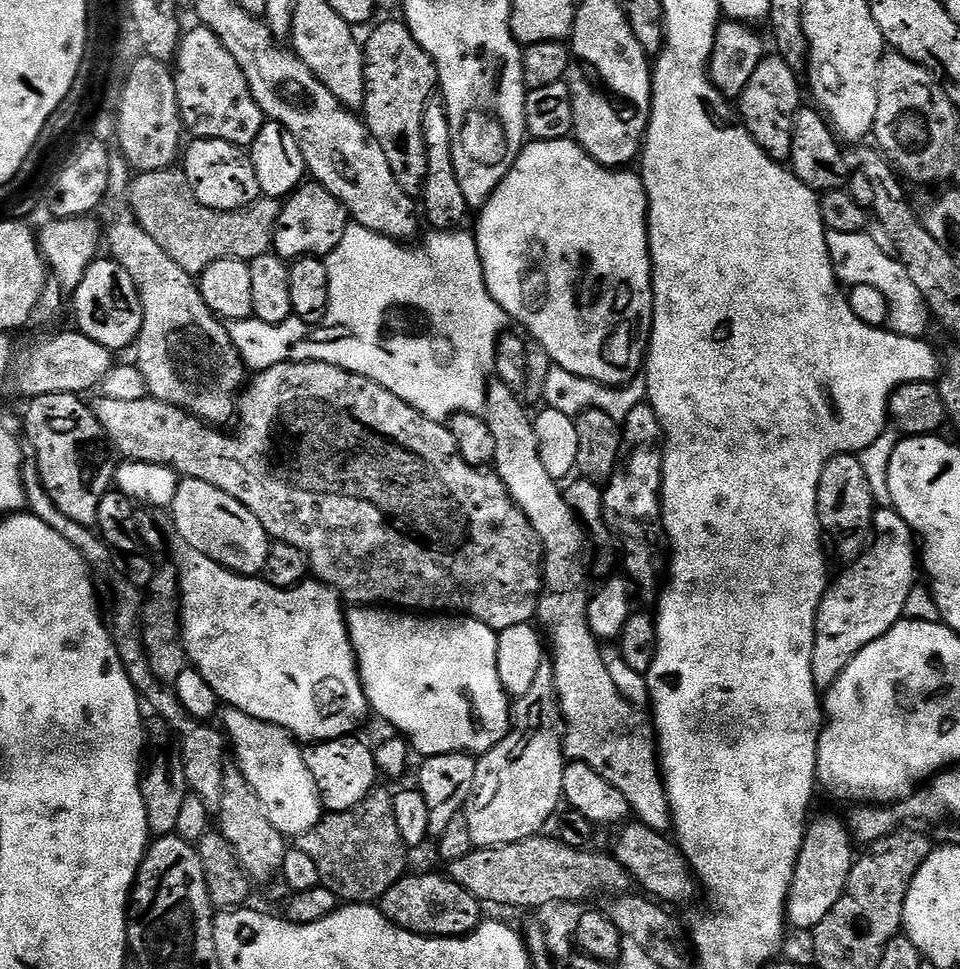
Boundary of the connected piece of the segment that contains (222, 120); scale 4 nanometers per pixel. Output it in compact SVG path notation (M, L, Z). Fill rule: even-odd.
M203 26L195 27L181 35L180 48L174 61L177 102L183 127L201 140L221 140L245 150L251 149L265 126L264 112L258 102L254 102L254 94L250 94L242 66L224 58L228 56L228 51L222 42L218 42L218 34ZM188 56L204 57L194 61L188 68ZM212 56L221 56L224 60L215 60Z

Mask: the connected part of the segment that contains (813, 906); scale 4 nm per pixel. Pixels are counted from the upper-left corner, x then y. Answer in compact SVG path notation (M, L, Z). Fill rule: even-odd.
M820 816L811 821L804 833L802 850L798 854L798 862L794 870L794 878L788 895L786 920L796 928L811 930L830 914L834 902L842 898L846 882L850 878L850 870L854 863L854 837L849 825L844 824L836 816Z

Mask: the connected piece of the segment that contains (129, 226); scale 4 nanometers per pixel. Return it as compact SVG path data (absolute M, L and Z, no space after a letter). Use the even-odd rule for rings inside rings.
M113 151L110 158L110 186L104 195L102 213L106 225L106 252L115 260L126 274L130 274L130 282L134 282L134 290L138 290L138 298L142 302L142 330L136 335L134 345L134 363L142 374L144 385L148 388L148 396L153 400L181 408L191 416L197 416L206 424L213 426L228 426L237 419L238 397L246 384L246 369L244 359L234 350L225 321L215 316L206 306L200 293L197 277L191 272L182 270L146 230L142 230L132 207L128 205L128 191L134 179L134 171L126 158L119 151Z

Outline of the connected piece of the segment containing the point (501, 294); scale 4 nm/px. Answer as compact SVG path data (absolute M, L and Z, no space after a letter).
M575 139L566 140L532 140L525 143L520 149L520 153L516 156L516 161L512 169L506 174L506 178L494 190L494 194L489 196L488 201L483 208L479 209L478 216L480 221L474 227L474 235L476 237L476 245L478 246L478 254L482 258L482 270L484 271L484 281L490 290L490 294L498 302L498 306L502 306L504 313L513 321L516 320L522 327L528 328L527 335L531 337L535 343L541 344L546 350L546 354L550 354L553 365L558 368L570 370L570 374L578 374L582 378L590 378L599 384L609 384L611 388L618 388L622 384L628 384L631 380L637 379L641 375L642 369L646 364L648 355L648 337L652 334L652 255L648 252L648 199L646 198L646 190L644 182L639 175L632 170L617 170L614 168L604 168L598 162L594 162L594 158L590 158L590 154L586 154L586 150L582 150Z

